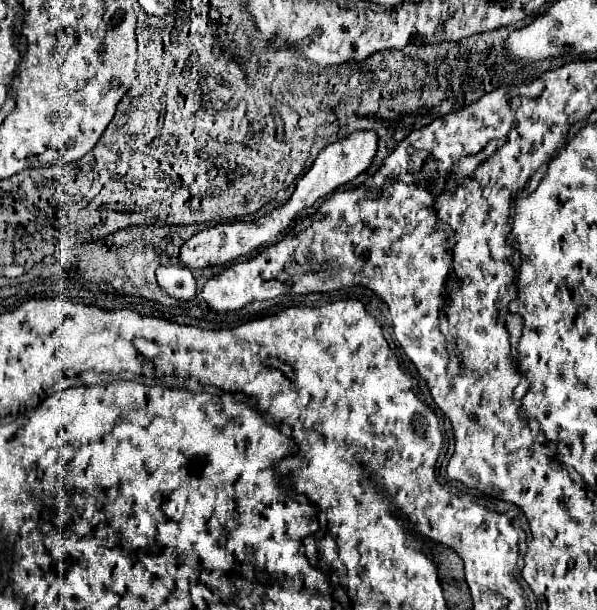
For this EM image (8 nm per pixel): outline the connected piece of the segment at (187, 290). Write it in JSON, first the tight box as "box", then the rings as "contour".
{"box":[157,267,197,301],"contour":[[[159,267],[157,269],[157,283],[159,287],[179,299],[179,301],[193,301],[197,293],[195,277],[185,267]]]}

